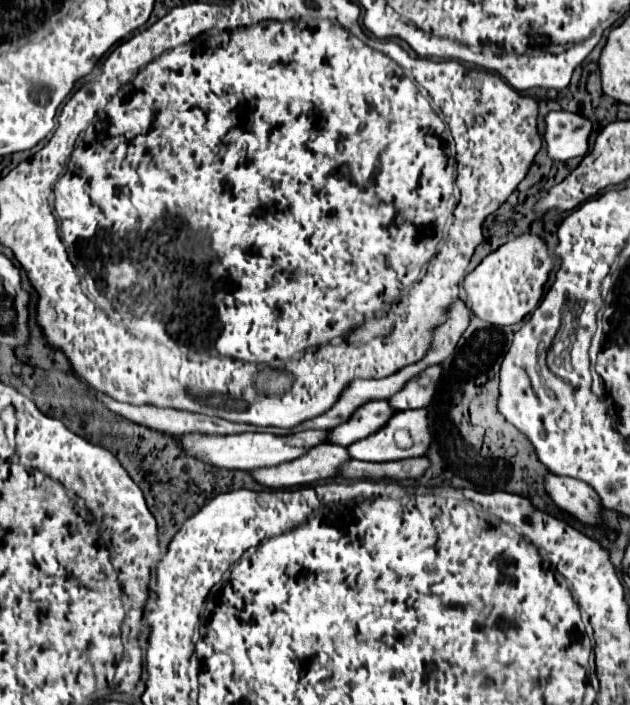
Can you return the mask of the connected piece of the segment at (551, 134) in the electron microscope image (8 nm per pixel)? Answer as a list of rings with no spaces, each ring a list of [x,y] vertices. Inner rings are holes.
[[[550,112],[546,116],[548,156],[554,160],[570,160],[588,152],[592,122],[582,114]]]

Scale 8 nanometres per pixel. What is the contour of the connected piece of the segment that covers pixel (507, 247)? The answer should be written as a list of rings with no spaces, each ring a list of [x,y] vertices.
[[[524,234],[512,242],[506,242],[496,252],[488,254],[464,278],[464,290],[470,298],[472,314],[496,326],[508,326],[520,322],[538,306],[544,286],[550,278],[552,266],[554,262],[548,254],[548,246],[540,236]]]

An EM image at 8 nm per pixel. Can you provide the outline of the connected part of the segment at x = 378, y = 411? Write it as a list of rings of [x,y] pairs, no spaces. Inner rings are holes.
[[[376,400],[376,402],[368,402],[362,408],[358,408],[354,412],[354,416],[336,426],[332,430],[332,444],[340,444],[340,446],[350,446],[356,440],[368,438],[370,434],[376,434],[380,428],[384,428],[384,424],[396,414],[396,410],[390,406],[388,400]]]

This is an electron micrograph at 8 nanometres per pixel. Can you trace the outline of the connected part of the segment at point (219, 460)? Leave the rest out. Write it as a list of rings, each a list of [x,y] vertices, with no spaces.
[[[306,430],[306,432],[288,434],[288,436],[246,432],[246,434],[234,434],[234,436],[184,434],[184,436],[178,436],[178,438],[180,438],[180,442],[184,444],[184,450],[190,456],[200,458],[206,464],[212,464],[216,468],[228,468],[228,470],[254,470],[254,468],[278,466],[278,464],[284,464],[284,462],[292,462],[292,460],[304,456],[314,446],[328,442],[328,436],[330,436],[328,430]]]

